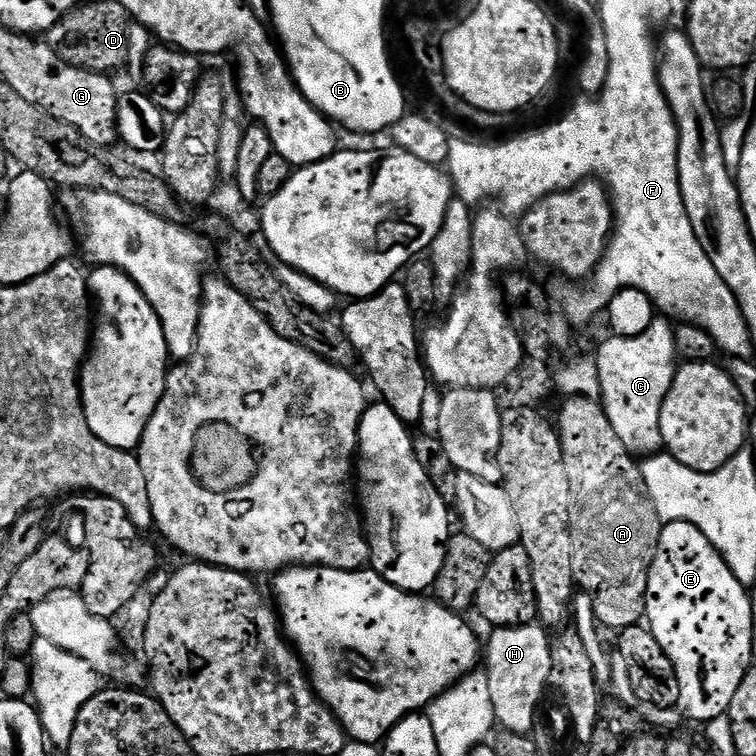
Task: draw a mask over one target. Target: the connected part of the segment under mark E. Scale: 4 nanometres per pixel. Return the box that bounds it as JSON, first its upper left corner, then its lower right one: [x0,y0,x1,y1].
[644,520,754,722]

